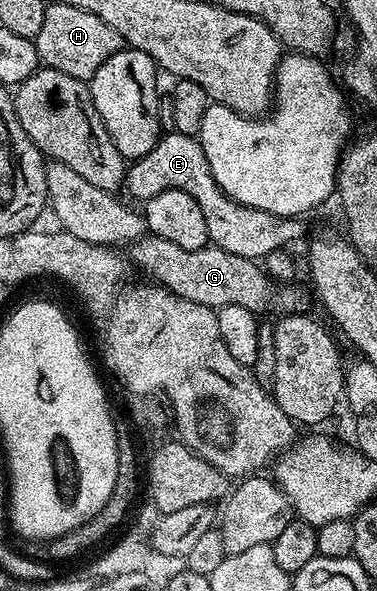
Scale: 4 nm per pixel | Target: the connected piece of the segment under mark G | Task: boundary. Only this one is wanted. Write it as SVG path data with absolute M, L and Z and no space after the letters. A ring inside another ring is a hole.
M149 234L129 244L128 257L137 268L139 266L150 273L159 286L205 307L217 309L224 305L244 305L244 309L262 313L271 303L274 307L286 307L282 309L289 309L294 313L306 313L311 310L309 307L312 295L307 288L306 292L302 287L282 285L274 295L275 280L271 279L255 260L225 252L224 249L213 245L188 250L173 244L172 241Z

